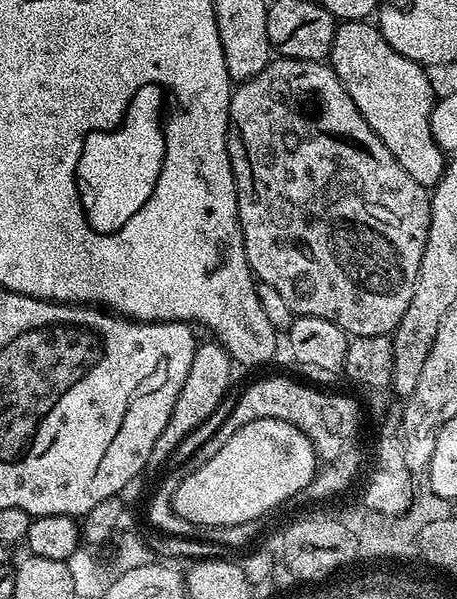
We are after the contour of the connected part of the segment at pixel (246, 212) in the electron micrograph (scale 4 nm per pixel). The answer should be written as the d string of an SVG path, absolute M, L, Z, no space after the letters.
M276 57L268 62L262 73L239 84L228 102L228 156L236 182L238 221L246 261L253 276L259 282L270 285L270 289L275 289L282 296L282 301L290 305L293 316L322 317L326 321L334 321L334 325L350 337L391 336L398 321L402 321L402 313L406 313L406 305L410 305L410 297L414 297L414 281L418 277L418 265L422 261L422 249L426 249L426 233L430 229L432 197L429 188L418 185L418 181L414 181L414 177L398 165L394 153L382 145L374 129L366 125L366 117L358 113L358 105L354 105L350 93L346 93L331 65L318 59Z

